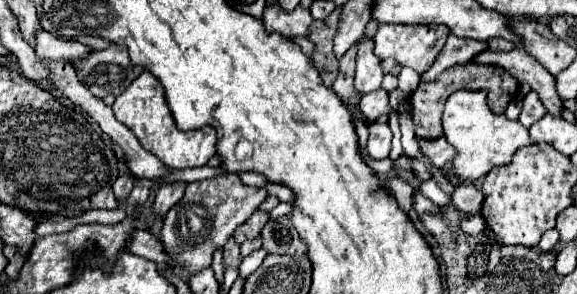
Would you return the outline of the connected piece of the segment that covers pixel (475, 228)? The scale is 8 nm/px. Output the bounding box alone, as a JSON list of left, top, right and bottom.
[460,214,486,236]

